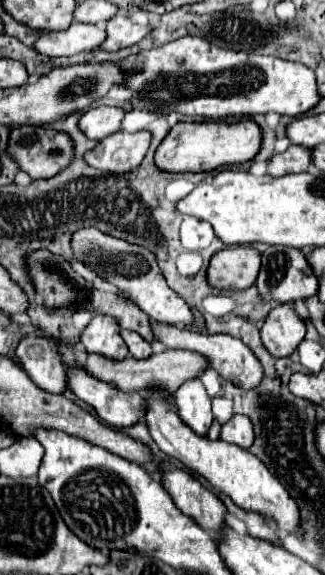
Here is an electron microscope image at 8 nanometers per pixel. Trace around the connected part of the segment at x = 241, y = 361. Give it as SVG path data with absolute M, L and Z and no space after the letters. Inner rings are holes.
M152 324L152 334L154 340L164 344L166 348L186 348L186 350L194 350L200 352L202 356L208 356L208 364L226 380L230 380L232 384L240 386L240 388L256 388L262 380L262 366L256 360L256 356L252 354L252 350L238 338L228 336L228 334L204 334L204 332L196 332L196 330L186 330L186 328L178 328L172 324Z

